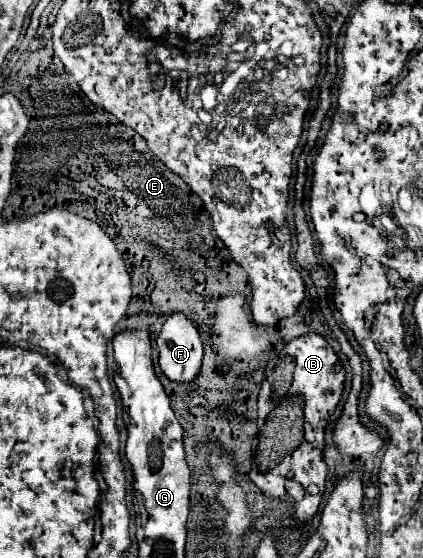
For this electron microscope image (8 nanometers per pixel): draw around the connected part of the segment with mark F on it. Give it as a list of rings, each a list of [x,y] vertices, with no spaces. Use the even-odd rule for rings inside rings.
[[[171,313],[157,337],[159,367],[175,381],[193,381],[203,359],[203,343],[191,319]]]

